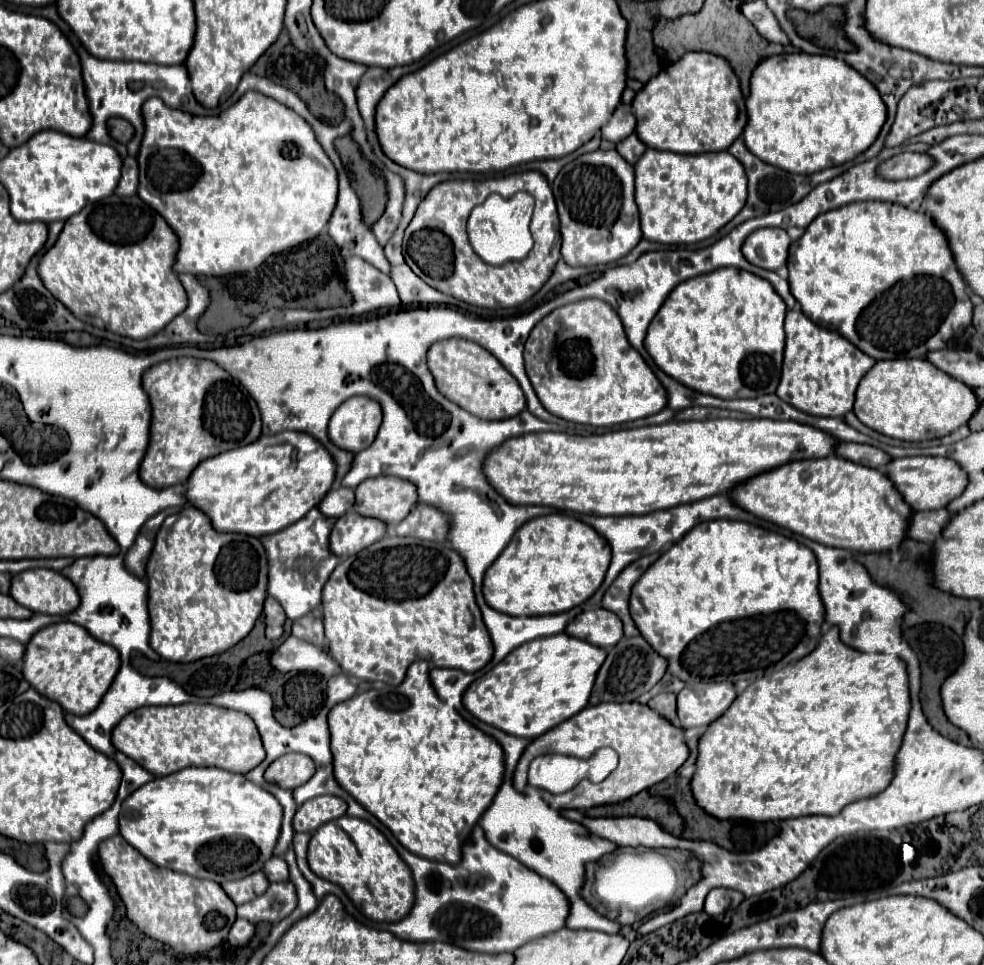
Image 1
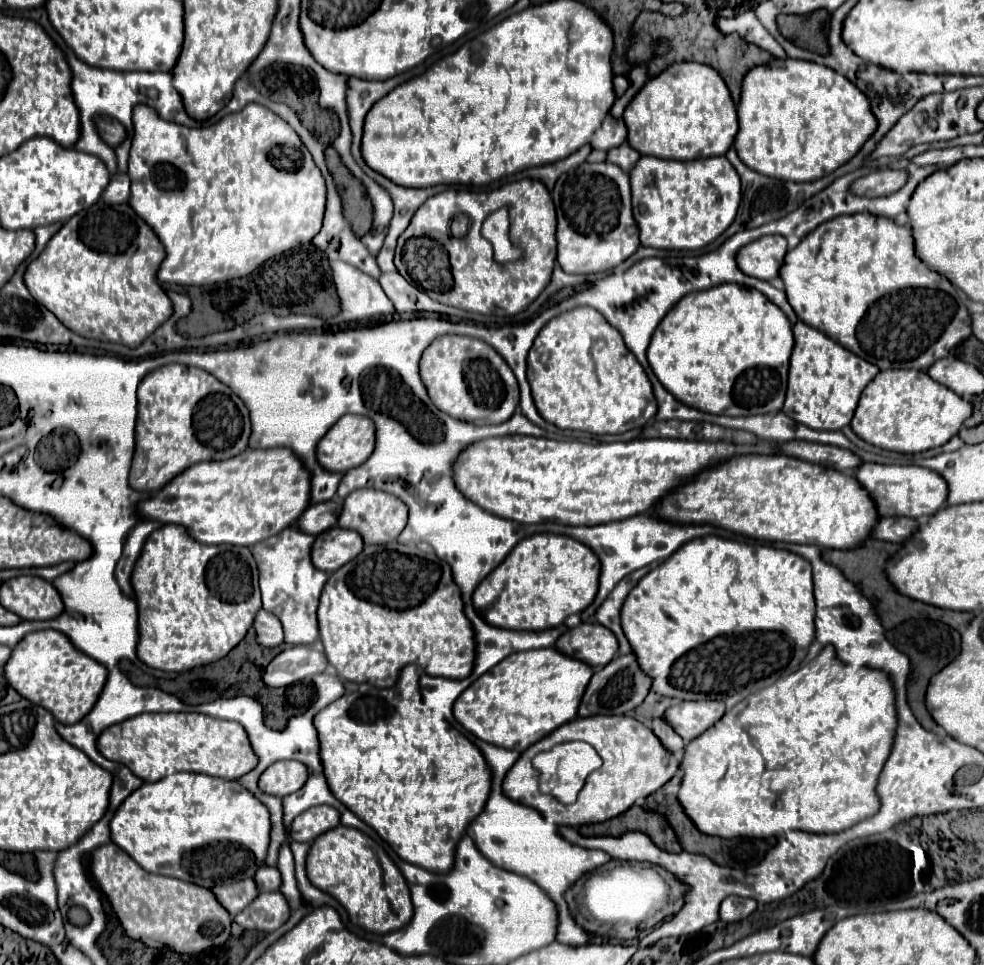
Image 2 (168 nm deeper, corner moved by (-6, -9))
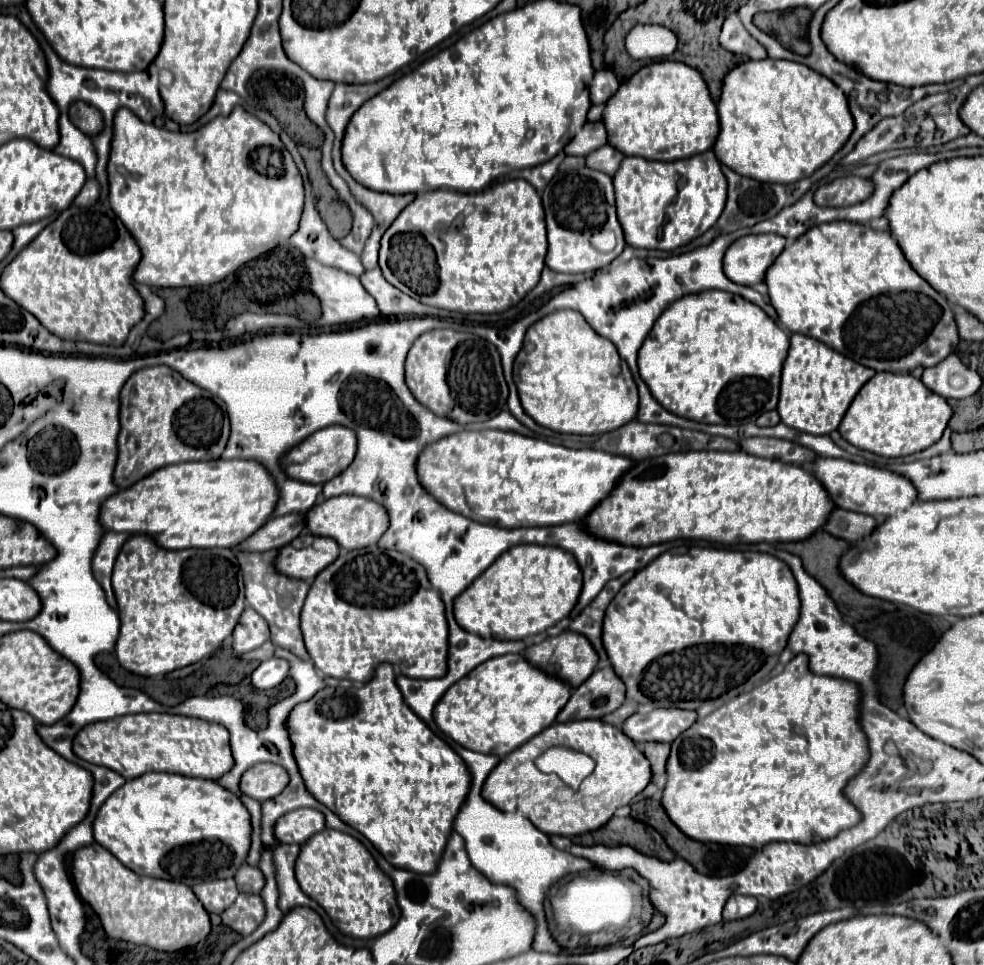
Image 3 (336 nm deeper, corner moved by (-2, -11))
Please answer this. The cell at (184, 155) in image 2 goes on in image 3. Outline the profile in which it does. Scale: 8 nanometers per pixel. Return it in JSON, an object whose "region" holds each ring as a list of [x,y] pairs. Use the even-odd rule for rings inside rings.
{"region":[[[235,106],[229,116],[217,116],[211,122],[203,124],[199,130],[185,132],[185,134],[157,128],[153,124],[139,120],[131,110],[119,108],[119,112],[115,112],[115,118],[113,118],[113,140],[111,140],[111,154],[109,154],[109,162],[107,162],[107,178],[109,178],[109,204],[115,210],[115,214],[123,220],[129,234],[135,238],[135,242],[141,248],[141,260],[135,266],[133,280],[147,284],[147,286],[157,286],[157,288],[207,286],[207,284],[221,282],[227,274],[235,272],[245,262],[273,250],[281,240],[287,240],[291,236],[291,232],[295,232],[295,228],[299,226],[299,212],[303,208],[303,180],[301,180],[301,174],[299,174],[291,154],[285,150],[279,136],[267,124],[263,124],[259,118],[245,112],[243,106]]]}

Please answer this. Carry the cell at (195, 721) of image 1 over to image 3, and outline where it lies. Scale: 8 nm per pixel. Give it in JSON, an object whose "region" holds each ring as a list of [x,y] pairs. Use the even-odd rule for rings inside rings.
{"region":[[[159,712],[127,714],[121,718],[87,724],[73,738],[73,752],[81,760],[111,768],[127,780],[137,778],[145,772],[161,770],[183,776],[219,780],[223,772],[231,770],[233,764],[229,732],[221,724]]]}

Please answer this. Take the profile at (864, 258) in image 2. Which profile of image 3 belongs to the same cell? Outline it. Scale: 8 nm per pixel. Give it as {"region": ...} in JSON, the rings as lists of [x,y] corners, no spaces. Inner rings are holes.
{"region":[[[829,222],[829,224],[819,224],[815,228],[811,228],[809,232],[805,232],[803,236],[799,236],[791,246],[787,246],[779,258],[771,264],[771,268],[765,272],[765,284],[767,284],[767,290],[769,290],[769,302],[771,306],[777,310],[777,316],[779,316],[779,322],[789,328],[793,334],[805,334],[805,336],[813,336],[815,340],[827,344],[829,348],[841,352],[843,356],[867,366],[867,368],[873,368],[877,372],[907,372],[907,370],[915,370],[917,366],[923,366],[923,368],[929,368],[929,366],[935,366],[939,364],[943,358],[949,356],[949,352],[953,352],[959,344],[959,334],[957,334],[957,328],[955,328],[955,318],[953,318],[953,312],[947,304],[947,300],[935,292],[923,278],[919,278],[919,274],[911,268],[911,264],[905,260],[899,244],[895,242],[895,238],[887,232],[887,230],[873,230],[873,228],[867,228],[867,226],[861,226],[861,224],[853,224],[853,222]]]}

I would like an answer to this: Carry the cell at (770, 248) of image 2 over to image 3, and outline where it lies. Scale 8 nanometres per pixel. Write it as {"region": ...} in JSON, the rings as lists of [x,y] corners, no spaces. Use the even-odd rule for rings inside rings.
{"region":[[[747,234],[737,238],[723,256],[725,276],[743,286],[763,282],[767,268],[785,248],[785,238],[779,234]]]}

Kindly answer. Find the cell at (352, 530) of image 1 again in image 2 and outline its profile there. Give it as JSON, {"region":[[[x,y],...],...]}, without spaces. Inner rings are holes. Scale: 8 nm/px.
{"region":[[[333,526],[331,530],[325,530],[317,536],[311,558],[319,570],[335,572],[347,562],[351,562],[357,554],[361,554],[363,546],[365,542],[361,534],[341,526]]]}

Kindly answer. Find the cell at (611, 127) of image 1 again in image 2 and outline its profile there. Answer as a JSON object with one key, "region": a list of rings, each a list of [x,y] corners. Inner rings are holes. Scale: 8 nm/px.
{"region":[[[605,118],[601,128],[593,134],[591,146],[597,150],[611,150],[627,142],[627,126],[623,118]]]}

